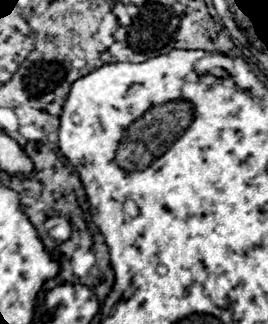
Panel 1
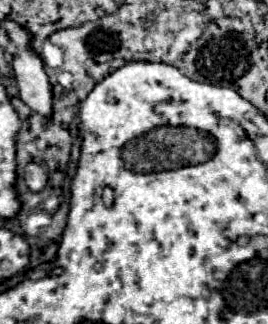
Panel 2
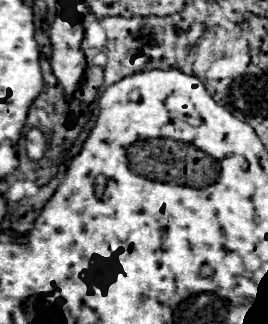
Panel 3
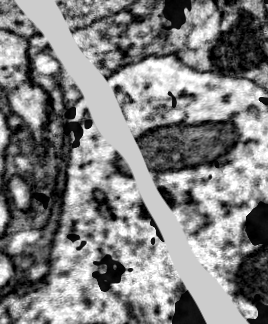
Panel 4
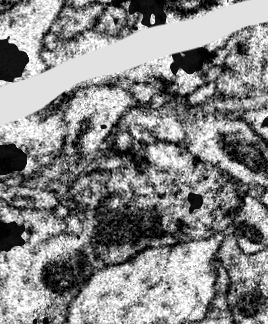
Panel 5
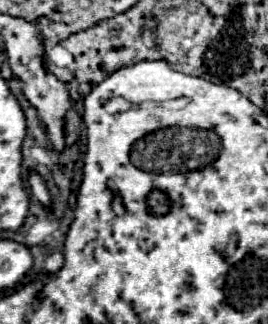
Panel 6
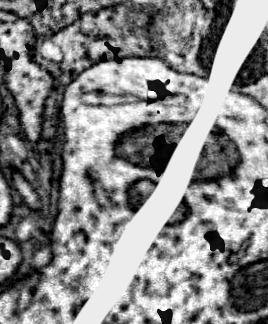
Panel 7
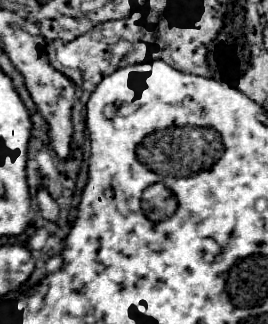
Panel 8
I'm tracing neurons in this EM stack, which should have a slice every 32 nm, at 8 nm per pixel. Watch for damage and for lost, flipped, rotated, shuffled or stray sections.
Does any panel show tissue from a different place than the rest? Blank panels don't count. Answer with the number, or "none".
5

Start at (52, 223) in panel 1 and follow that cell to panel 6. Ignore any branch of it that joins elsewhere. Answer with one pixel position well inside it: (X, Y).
(39, 190)

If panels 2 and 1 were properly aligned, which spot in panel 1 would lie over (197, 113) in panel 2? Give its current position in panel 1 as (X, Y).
(160, 87)

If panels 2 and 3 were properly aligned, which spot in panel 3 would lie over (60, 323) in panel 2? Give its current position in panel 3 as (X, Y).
(10, 288)

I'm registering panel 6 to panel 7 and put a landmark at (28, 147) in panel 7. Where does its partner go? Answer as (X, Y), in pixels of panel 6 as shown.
(55, 160)

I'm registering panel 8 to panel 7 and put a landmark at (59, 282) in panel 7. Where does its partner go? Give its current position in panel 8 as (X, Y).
(70, 287)

